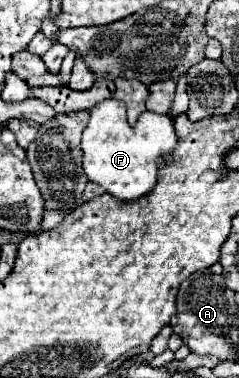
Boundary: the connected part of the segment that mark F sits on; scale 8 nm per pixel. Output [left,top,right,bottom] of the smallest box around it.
[82,98,178,200]

